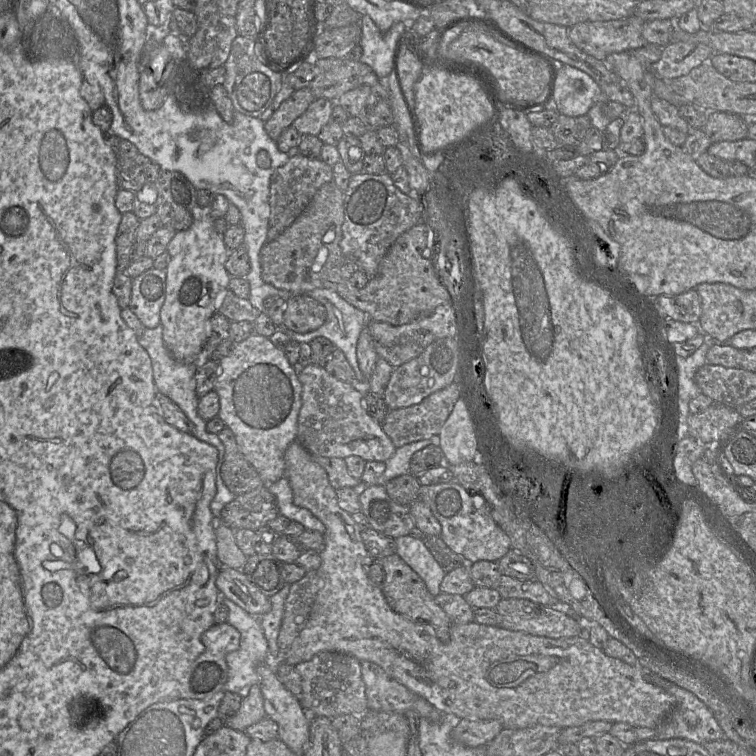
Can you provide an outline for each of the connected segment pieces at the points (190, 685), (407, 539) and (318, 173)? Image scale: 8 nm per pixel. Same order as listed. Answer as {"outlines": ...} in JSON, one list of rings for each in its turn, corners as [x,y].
{"outlines":[[[[228,622],[215,623],[202,634],[204,652],[192,662],[180,682],[180,697],[190,699],[205,699],[224,690],[228,680],[228,665],[226,656],[240,646],[240,632]]],[[[410,534],[396,540],[396,553],[408,564],[425,582],[428,591],[437,596],[445,571],[430,553],[424,543]]],[[[295,151],[286,164],[277,168],[270,179],[270,218],[267,241],[274,240],[306,209],[325,183],[333,181],[333,169],[320,158],[312,159]]]]}

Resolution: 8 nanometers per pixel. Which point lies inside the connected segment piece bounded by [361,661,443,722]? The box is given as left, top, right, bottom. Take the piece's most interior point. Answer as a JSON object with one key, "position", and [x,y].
{"position":[385,694]}

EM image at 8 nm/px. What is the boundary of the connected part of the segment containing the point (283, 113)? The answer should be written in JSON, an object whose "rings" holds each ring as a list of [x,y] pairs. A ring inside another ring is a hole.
{"rings":[[[309,87],[295,90],[264,123],[265,131],[269,137],[276,141],[282,131],[291,126],[294,120],[306,111],[314,99]]]}

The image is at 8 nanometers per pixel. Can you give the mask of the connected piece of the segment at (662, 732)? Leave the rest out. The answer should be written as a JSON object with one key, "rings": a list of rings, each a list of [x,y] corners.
{"rings":[[[655,673],[647,679],[676,700],[674,709],[657,725],[655,739],[682,738],[701,745],[724,739],[713,713],[697,696]]]}

